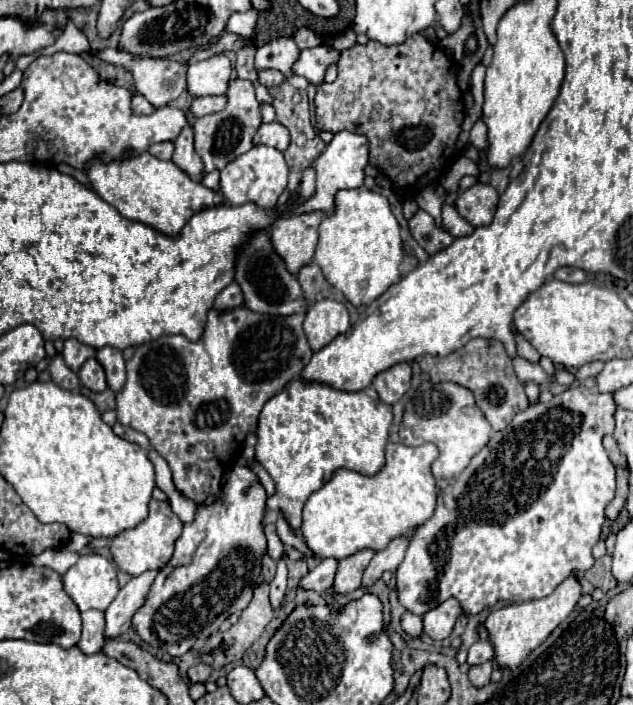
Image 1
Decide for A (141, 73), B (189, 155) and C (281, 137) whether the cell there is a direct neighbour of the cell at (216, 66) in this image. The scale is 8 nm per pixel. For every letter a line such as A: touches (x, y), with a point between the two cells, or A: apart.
A: touches (186, 77)
B: apart
C: apart

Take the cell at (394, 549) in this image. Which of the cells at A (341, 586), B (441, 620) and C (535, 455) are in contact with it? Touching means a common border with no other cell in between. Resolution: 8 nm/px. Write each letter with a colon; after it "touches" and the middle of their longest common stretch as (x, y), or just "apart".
A: touches (364, 569)
B: apart
C: touches (404, 554)

